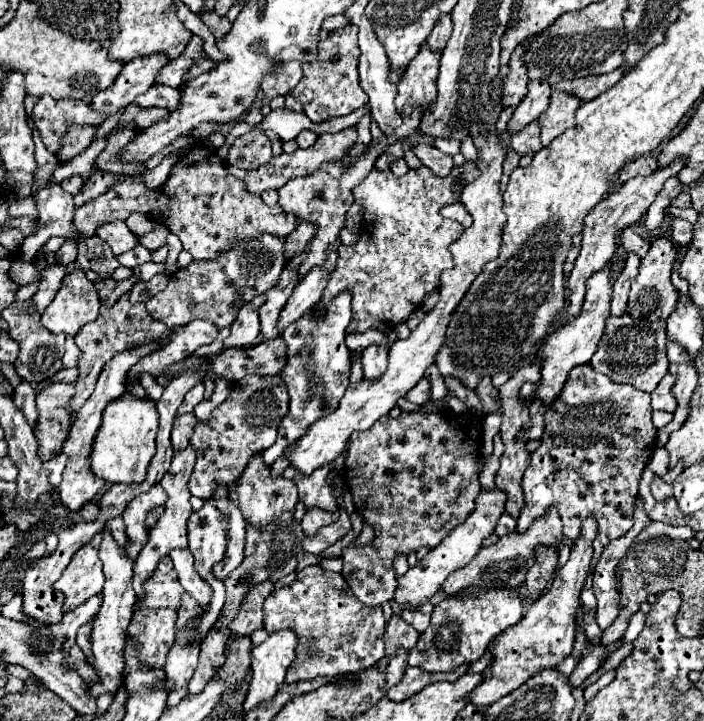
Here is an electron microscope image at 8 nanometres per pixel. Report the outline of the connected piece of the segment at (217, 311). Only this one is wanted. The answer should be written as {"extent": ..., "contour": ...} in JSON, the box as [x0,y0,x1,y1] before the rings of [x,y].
{"extent":[146,233,288,331],"contour":[[[264,233],[264,237],[260,237],[260,241],[252,241],[252,245],[236,245],[236,249],[220,253],[216,261],[192,261],[188,267],[170,275],[168,287],[146,303],[148,313],[158,317],[168,331],[188,325],[194,319],[212,321],[220,329],[230,327],[238,313],[234,305],[246,305],[256,295],[266,293],[278,283],[278,277],[288,263],[284,241],[286,239],[282,237],[270,237],[270,233]]]}

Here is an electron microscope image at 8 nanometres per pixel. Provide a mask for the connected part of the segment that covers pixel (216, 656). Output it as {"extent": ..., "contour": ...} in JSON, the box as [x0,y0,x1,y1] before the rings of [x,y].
{"extent":[188,629,228,693],"contour":[[[216,629],[208,631],[200,649],[200,663],[194,671],[192,681],[188,683],[188,693],[200,693],[214,677],[214,673],[224,665],[226,645],[228,645],[228,637],[224,637],[224,633]]]}

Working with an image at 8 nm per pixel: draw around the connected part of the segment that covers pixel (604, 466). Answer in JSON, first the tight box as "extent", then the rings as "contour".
{"extent":[516,365,656,567],"contour":[[[580,365],[572,369],[568,383],[564,385],[564,391],[548,407],[544,415],[546,427],[542,435],[542,445],[532,453],[530,467],[526,469],[524,481],[522,481],[526,503],[524,503],[524,509],[520,511],[516,531],[526,531],[530,523],[540,517],[540,513],[548,511],[552,505],[558,505],[562,523],[564,523],[564,535],[574,541],[580,535],[580,523],[588,517],[588,513],[594,513],[598,523],[598,537],[594,541],[594,559],[592,559],[592,567],[594,567],[596,561],[600,559],[602,549],[612,539],[622,537],[632,527],[638,483],[654,451],[656,427],[652,425],[650,415],[652,415],[652,407],[650,407],[648,393],[638,391],[632,385],[614,383],[610,377],[596,373],[590,365]]]}

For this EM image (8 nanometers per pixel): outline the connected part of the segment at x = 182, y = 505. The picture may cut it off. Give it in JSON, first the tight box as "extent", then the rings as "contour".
{"extent":[132,445,196,597],"contour":[[[188,445],[186,449],[174,453],[174,459],[172,459],[172,467],[168,469],[168,473],[162,477],[160,485],[166,489],[168,493],[168,501],[164,503],[164,513],[162,517],[158,519],[158,523],[150,529],[148,533],[148,543],[144,545],[144,549],[140,551],[138,559],[136,559],[136,565],[134,565],[134,579],[132,579],[132,585],[134,585],[134,591],[138,597],[142,597],[144,589],[144,581],[148,581],[148,577],[154,573],[158,561],[168,555],[174,547],[188,547],[188,529],[186,529],[186,523],[188,523],[188,517],[192,515],[192,505],[190,505],[190,491],[188,491],[188,479],[194,471],[194,463],[196,463],[196,451]]]}

